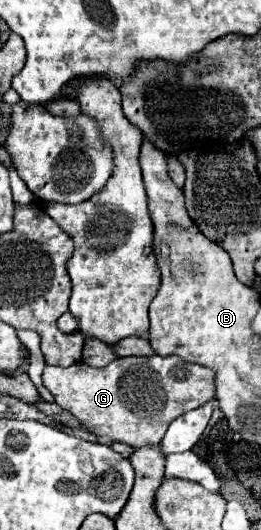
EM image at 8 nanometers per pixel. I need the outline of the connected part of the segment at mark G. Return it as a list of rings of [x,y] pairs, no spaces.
[[[157,354],[147,358],[115,358],[105,368],[93,368],[93,366],[87,366],[85,362],[73,364],[69,368],[45,366],[43,384],[55,396],[55,402],[63,410],[71,412],[81,422],[81,426],[85,426],[89,432],[97,436],[107,436],[111,440],[129,444],[133,448],[159,444],[163,438],[163,432],[169,428],[169,424],[175,418],[215,398],[215,372],[211,368],[185,362],[179,356],[163,358]]]

